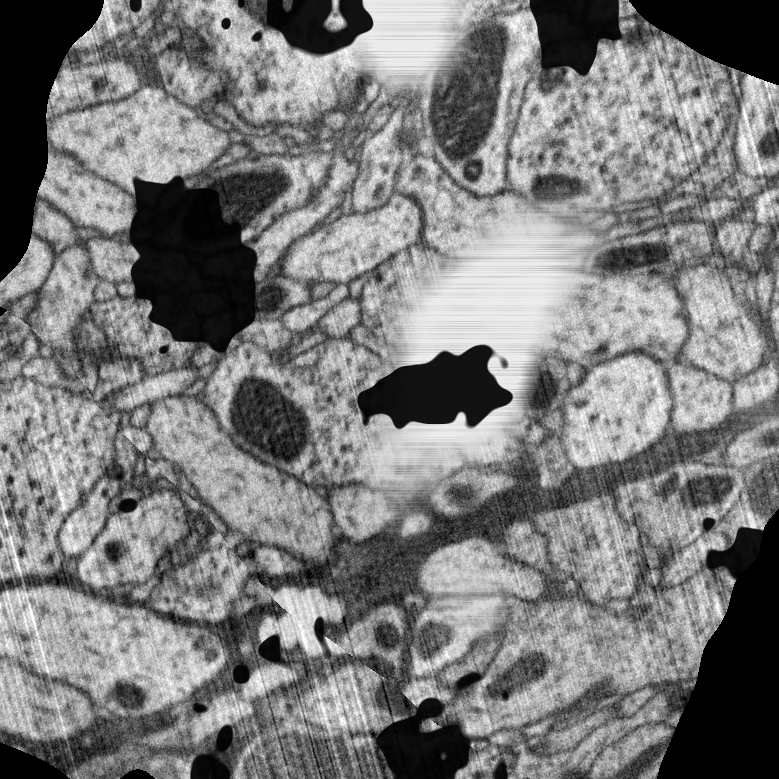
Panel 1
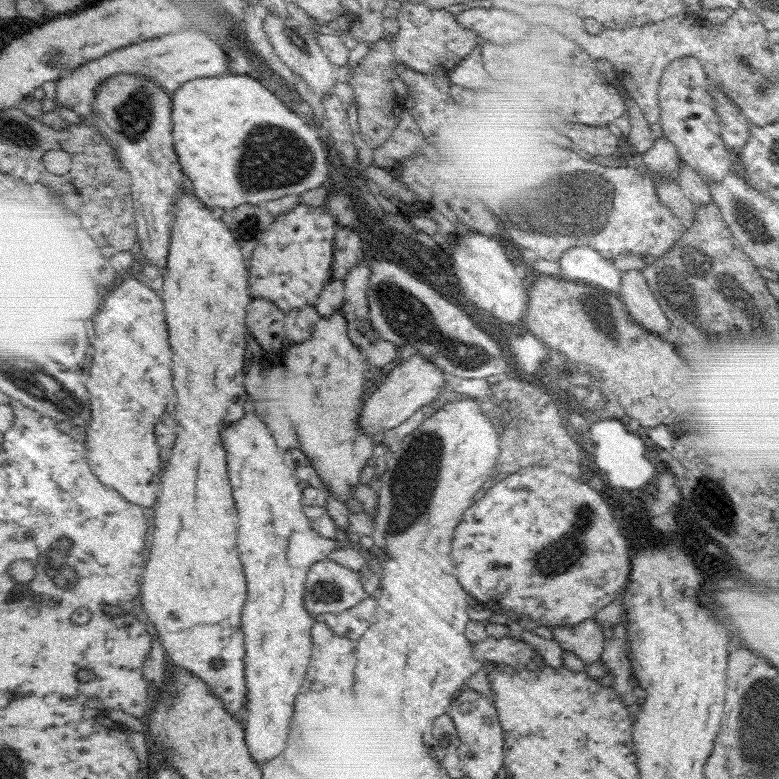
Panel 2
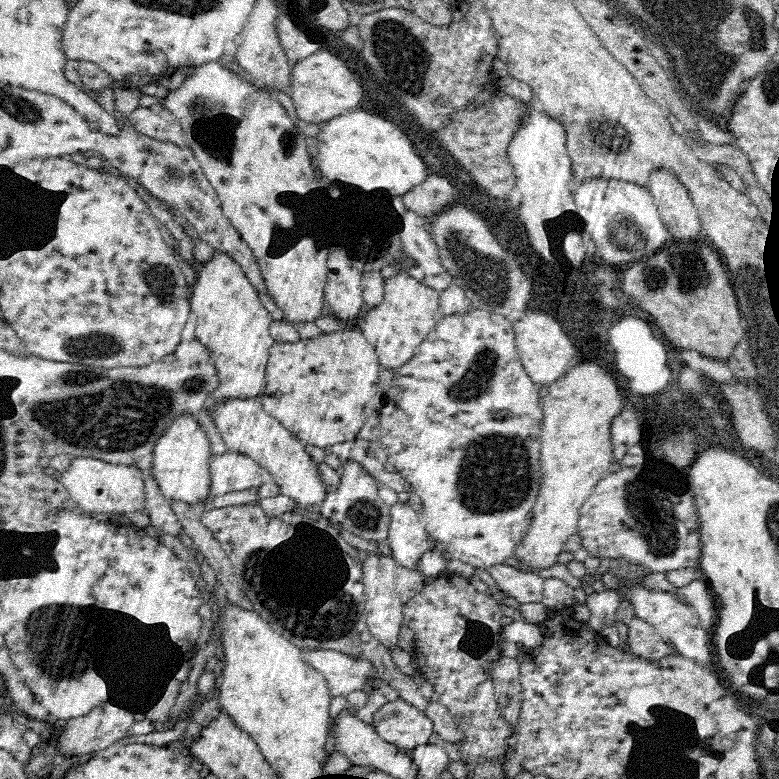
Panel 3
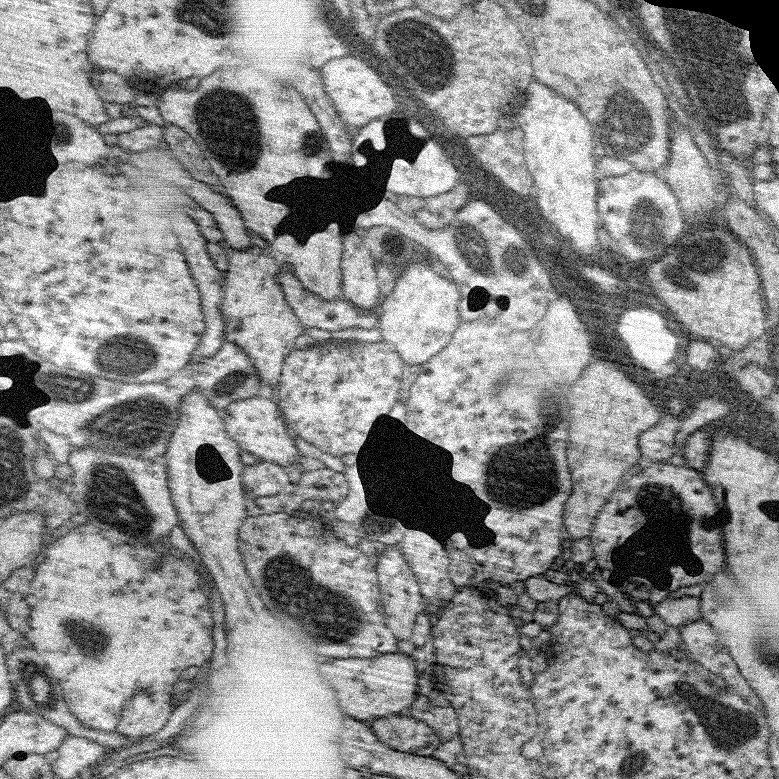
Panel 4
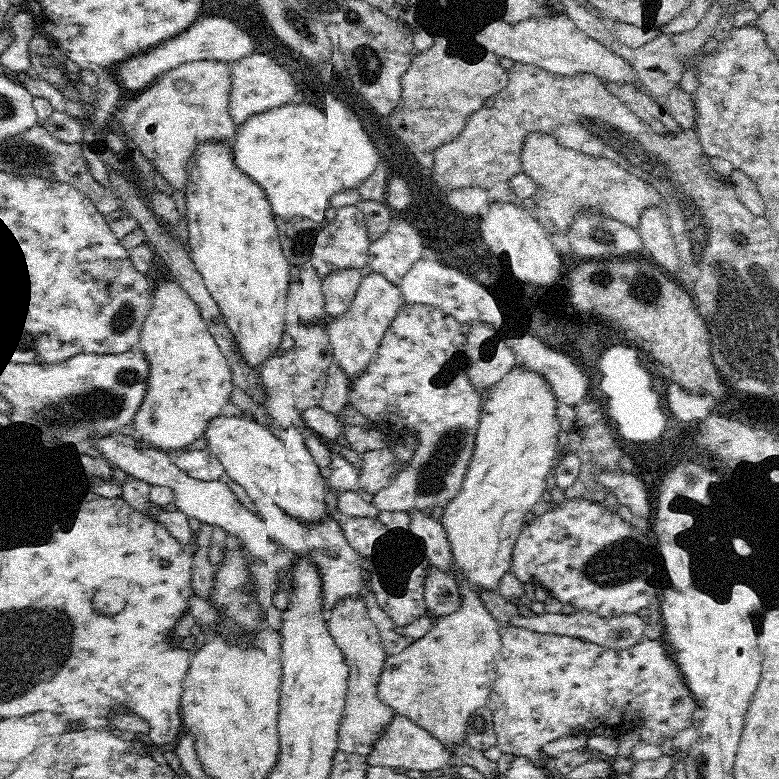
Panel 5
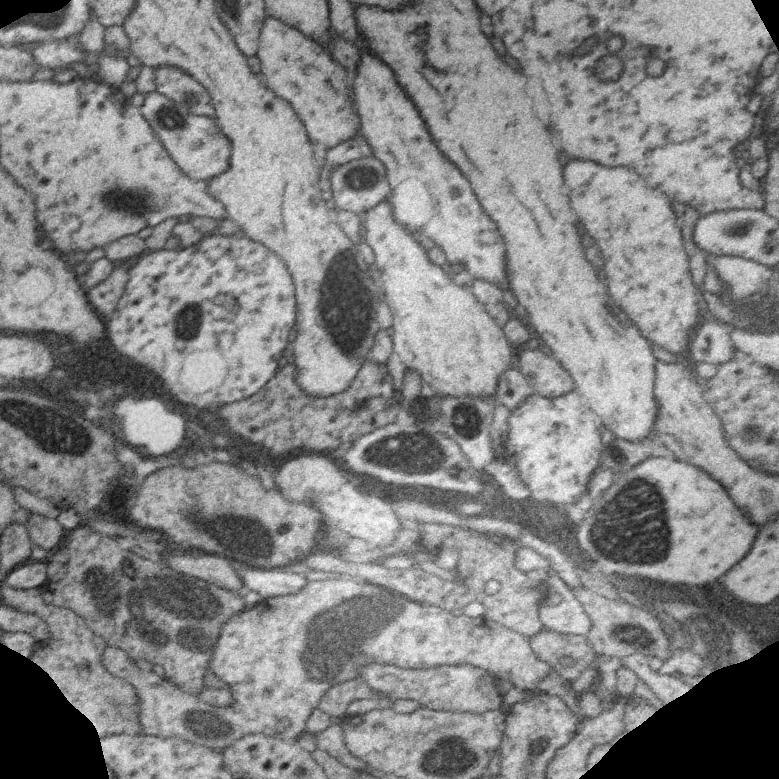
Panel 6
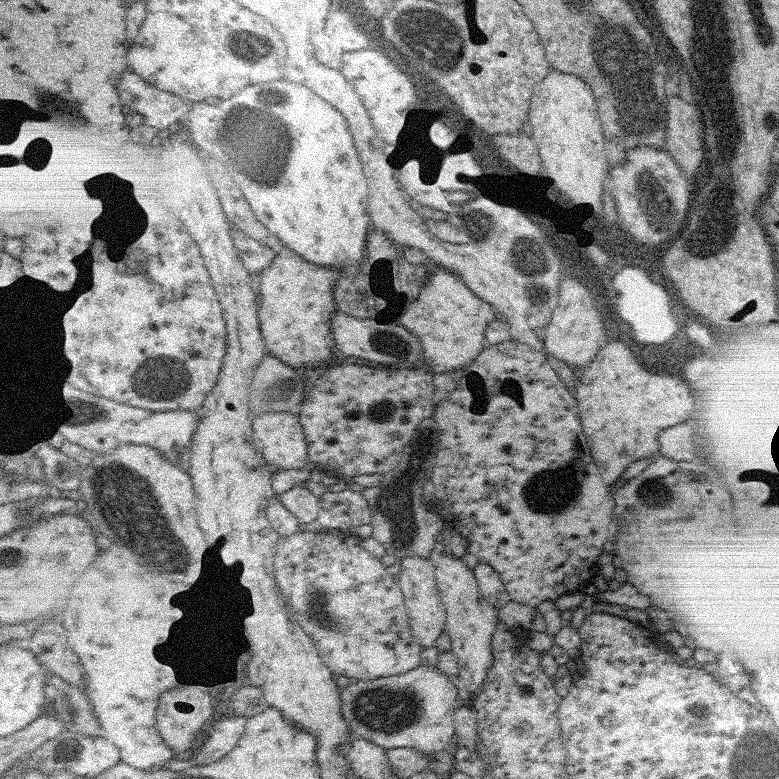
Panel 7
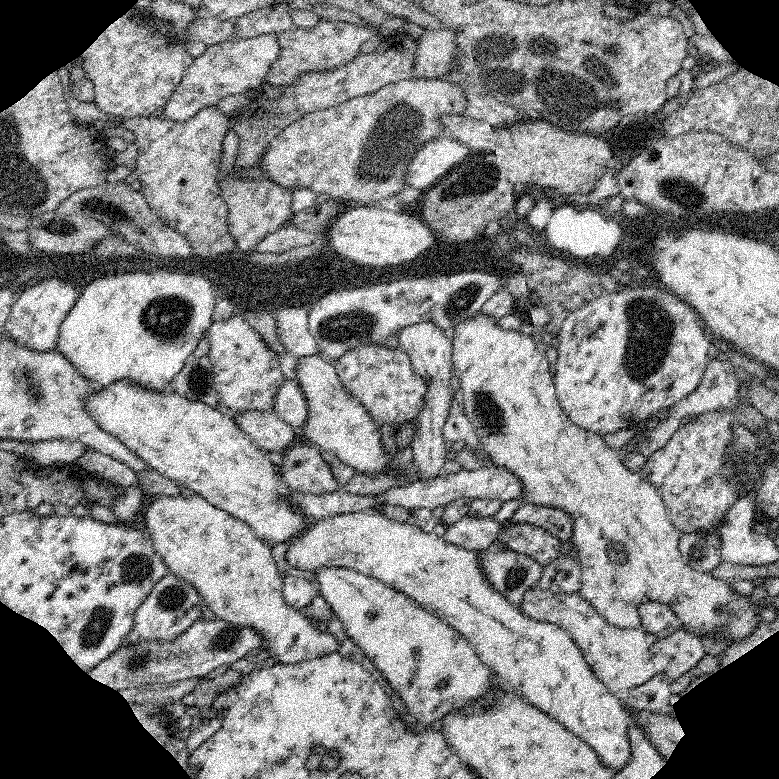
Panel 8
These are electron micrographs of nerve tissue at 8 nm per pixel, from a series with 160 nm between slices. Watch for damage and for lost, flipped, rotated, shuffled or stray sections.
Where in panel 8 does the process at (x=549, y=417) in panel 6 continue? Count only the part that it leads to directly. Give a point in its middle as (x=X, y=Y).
(x=250, y=375)

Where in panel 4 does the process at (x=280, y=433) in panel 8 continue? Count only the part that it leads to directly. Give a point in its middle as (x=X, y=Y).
(x=361, y=287)

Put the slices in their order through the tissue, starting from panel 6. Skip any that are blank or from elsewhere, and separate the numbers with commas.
6, 2, 8, 5, 1, 3, 4, 7

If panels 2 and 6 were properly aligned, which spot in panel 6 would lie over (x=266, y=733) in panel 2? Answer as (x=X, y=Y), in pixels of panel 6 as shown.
(x=333, y=29)

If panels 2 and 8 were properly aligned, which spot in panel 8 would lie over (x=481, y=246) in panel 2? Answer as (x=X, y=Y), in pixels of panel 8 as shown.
(x=347, y=238)

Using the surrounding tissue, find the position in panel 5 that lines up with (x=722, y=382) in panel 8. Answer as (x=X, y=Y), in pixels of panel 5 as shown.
(x=610, y=633)

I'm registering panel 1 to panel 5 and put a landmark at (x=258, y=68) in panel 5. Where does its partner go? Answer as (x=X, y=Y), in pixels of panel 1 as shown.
(x=734, y=378)

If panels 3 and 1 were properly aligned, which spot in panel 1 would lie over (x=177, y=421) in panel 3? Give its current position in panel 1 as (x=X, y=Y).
(x=424, y=168)

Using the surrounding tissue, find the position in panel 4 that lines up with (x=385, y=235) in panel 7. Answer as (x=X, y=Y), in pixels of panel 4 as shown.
(x=376, y=222)

